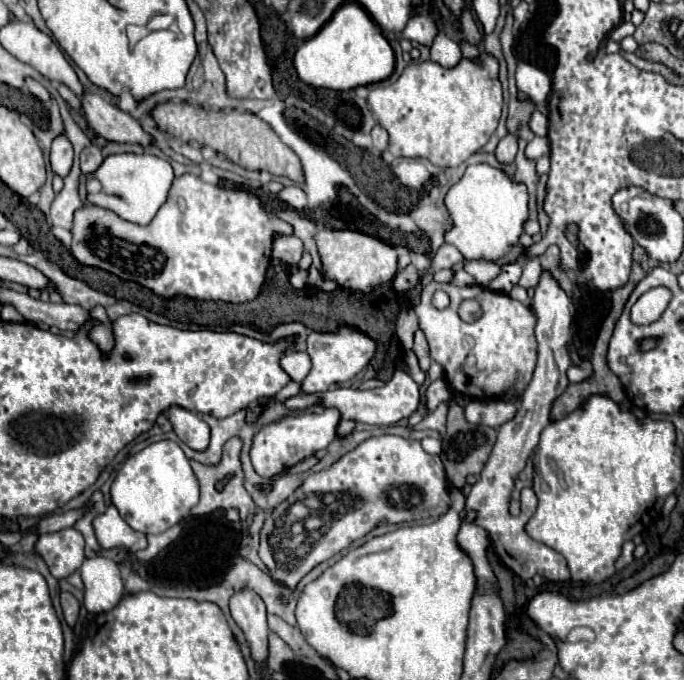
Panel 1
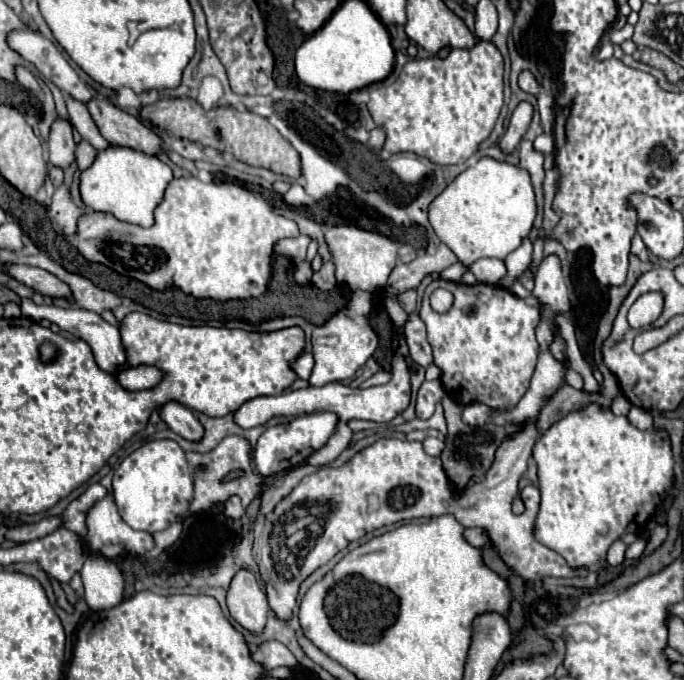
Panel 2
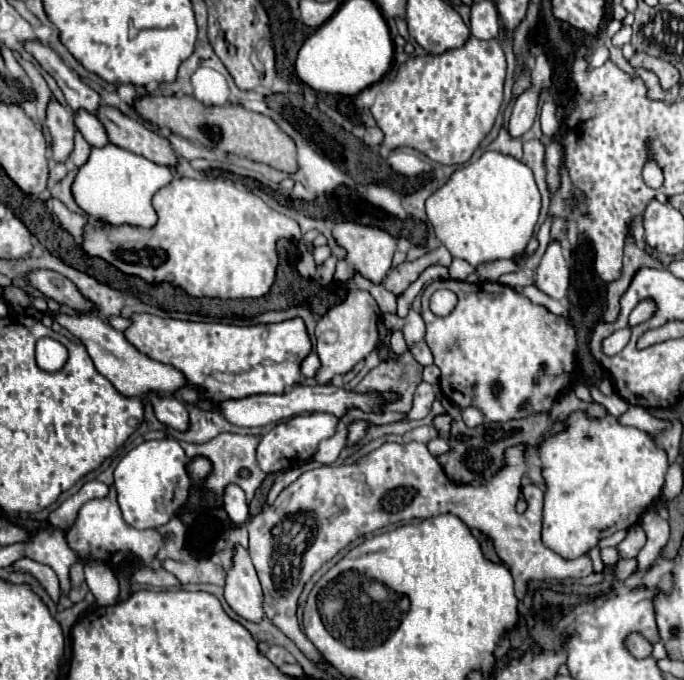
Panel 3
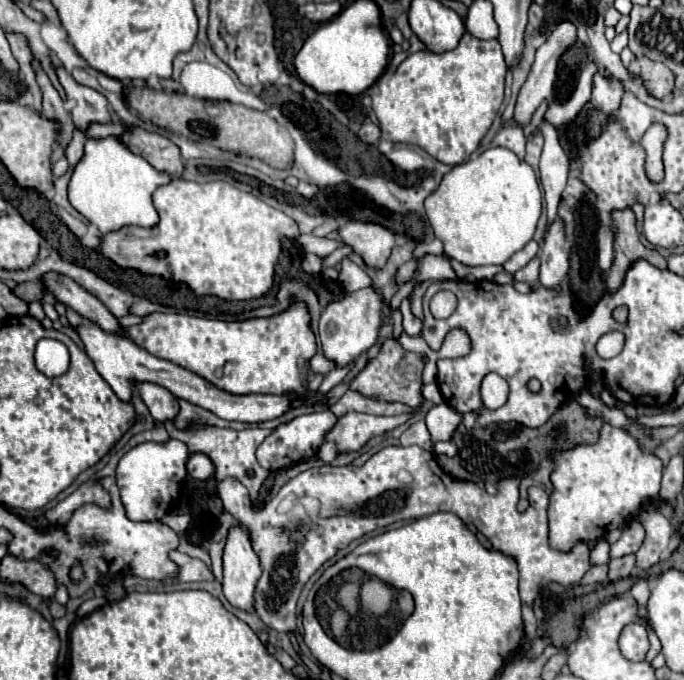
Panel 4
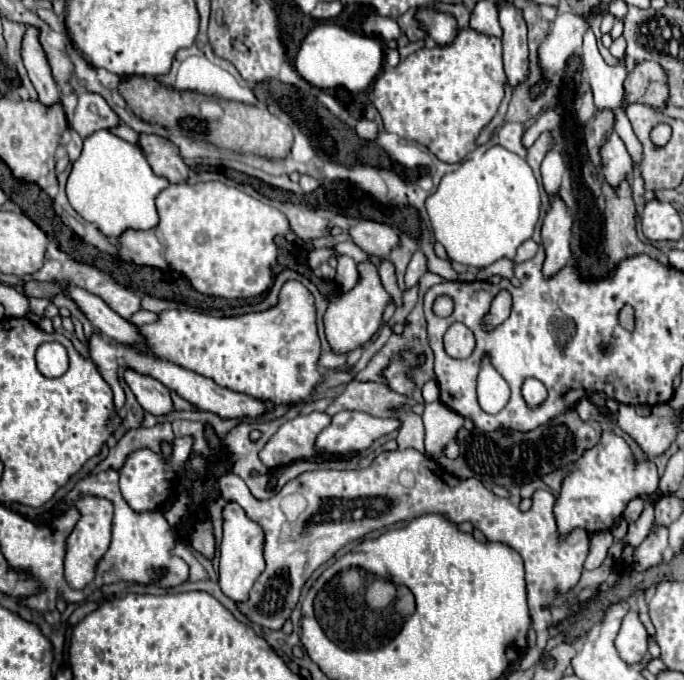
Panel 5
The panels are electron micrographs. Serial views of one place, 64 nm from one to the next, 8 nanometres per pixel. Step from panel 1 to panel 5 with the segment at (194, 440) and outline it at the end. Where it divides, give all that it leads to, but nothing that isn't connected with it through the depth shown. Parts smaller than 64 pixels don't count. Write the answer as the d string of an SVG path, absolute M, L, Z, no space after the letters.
M124 372L124 380L148 414L166 416L174 410L168 388L164 388L164 384L160 384L158 380L148 380L148 376L136 376L136 372Z

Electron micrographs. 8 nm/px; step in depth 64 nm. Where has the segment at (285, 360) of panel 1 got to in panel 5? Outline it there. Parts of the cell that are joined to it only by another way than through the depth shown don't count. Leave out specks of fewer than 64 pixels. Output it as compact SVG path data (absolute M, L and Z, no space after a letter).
M322 350L320 360L318 360L318 366L320 366L320 368L334 370L334 368L338 368L338 366L344 364L344 362L346 362L346 356L336 356L336 354L332 354L332 350Z

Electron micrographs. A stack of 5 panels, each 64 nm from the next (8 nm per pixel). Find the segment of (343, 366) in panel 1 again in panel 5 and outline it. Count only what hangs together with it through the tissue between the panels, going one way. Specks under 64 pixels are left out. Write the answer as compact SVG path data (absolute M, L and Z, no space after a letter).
M368 262L358 264L358 270L360 270L358 286L350 290L348 294L344 294L342 298L332 300L328 310L324 312L324 332L326 332L326 340L334 354L350 354L352 350L368 344L382 324L384 308L392 300L390 294L384 290L380 276L372 264Z

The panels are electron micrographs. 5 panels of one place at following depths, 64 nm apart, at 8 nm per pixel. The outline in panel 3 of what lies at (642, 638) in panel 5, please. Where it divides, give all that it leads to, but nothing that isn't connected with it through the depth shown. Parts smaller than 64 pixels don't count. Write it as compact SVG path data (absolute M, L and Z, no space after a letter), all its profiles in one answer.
M632 634L630 638L628 638L628 648L630 648L630 652L636 656L636 658L646 658L648 654L650 654L650 642L644 638L644 636L640 636L640 634Z

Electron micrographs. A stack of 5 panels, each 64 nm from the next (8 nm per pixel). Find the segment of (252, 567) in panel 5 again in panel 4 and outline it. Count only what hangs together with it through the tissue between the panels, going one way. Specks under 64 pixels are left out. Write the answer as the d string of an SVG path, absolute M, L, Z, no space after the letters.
M238 524L230 530L224 548L224 596L244 612L254 612L254 590L260 578L260 560L248 540L248 532Z

